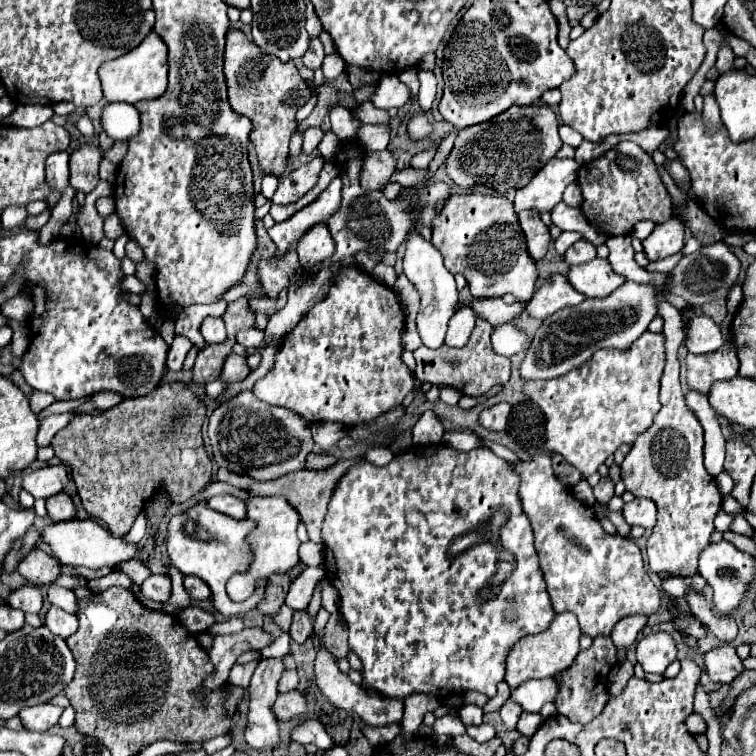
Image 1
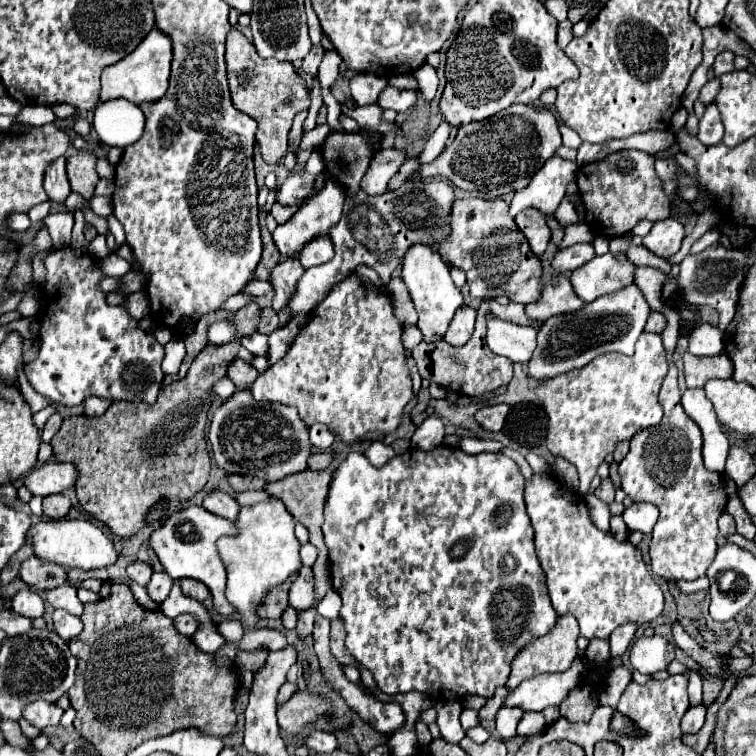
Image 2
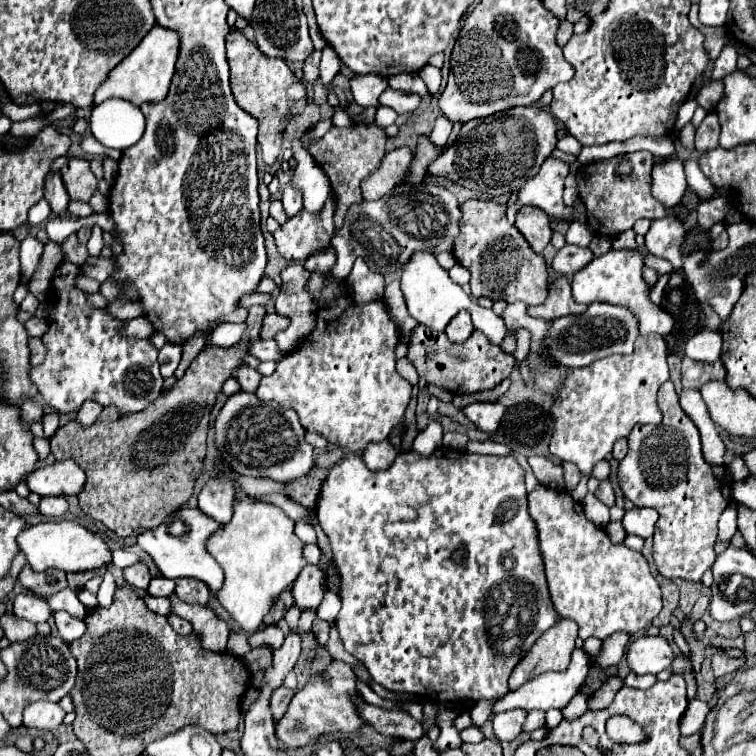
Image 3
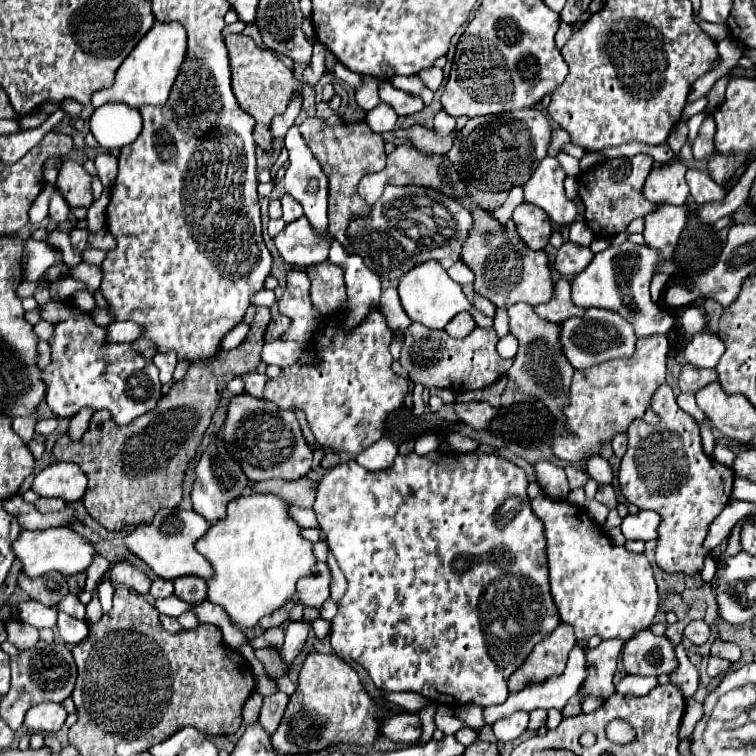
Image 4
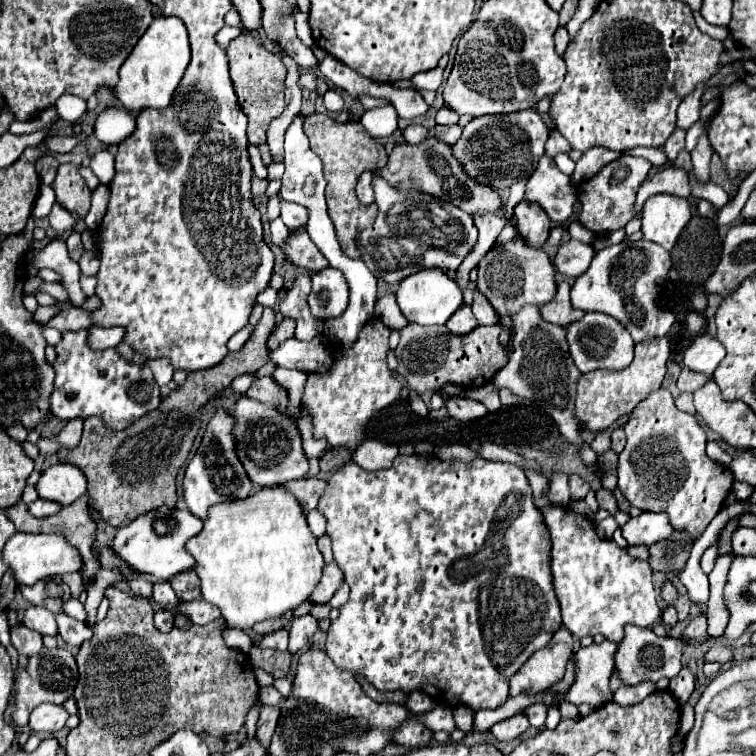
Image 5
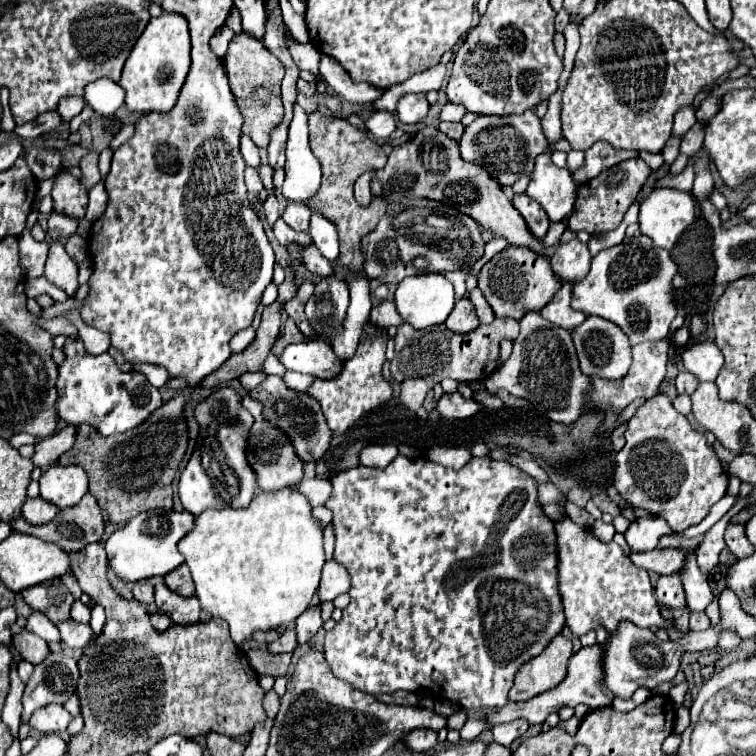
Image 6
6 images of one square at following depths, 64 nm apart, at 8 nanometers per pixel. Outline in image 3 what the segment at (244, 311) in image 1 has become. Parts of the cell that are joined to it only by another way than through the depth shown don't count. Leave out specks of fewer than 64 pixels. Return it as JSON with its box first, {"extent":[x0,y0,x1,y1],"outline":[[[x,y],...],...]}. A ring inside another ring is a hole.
{"extent":[50,306,264,536],"outline":[[[250,306],[242,340],[228,350],[218,346],[204,348],[186,374],[144,412],[120,416],[116,408],[104,408],[88,428],[82,428],[76,420],[58,428],[50,440],[54,458],[72,458],[86,472],[86,484],[78,494],[84,514],[102,522],[118,536],[136,536],[156,528],[188,502],[196,478],[204,470],[206,430],[216,394],[242,364],[242,356],[248,352],[246,344],[260,338],[264,314],[264,306]]]}

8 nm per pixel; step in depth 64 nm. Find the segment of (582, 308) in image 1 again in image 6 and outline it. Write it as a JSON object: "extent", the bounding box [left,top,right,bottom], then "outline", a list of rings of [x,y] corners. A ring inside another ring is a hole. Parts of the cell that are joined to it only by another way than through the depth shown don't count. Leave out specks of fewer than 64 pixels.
{"extent":[572,316,632,380],"outline":[[[586,316],[584,324],[580,324],[580,328],[574,328],[572,332],[572,340],[574,340],[574,348],[578,354],[578,362],[580,368],[586,376],[602,376],[608,380],[618,380],[622,378],[630,364],[632,364],[632,346],[628,336],[610,320],[604,320],[600,316]]]}

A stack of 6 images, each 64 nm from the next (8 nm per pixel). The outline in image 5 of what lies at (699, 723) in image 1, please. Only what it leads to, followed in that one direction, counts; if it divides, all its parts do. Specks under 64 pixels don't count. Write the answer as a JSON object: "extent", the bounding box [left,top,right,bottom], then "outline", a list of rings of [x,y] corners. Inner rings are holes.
{"extent":[678,704,694,738],"outline":[[[684,704],[682,706],[682,716],[680,716],[680,730],[678,730],[678,736],[684,738],[694,726],[694,706],[692,704]]]}

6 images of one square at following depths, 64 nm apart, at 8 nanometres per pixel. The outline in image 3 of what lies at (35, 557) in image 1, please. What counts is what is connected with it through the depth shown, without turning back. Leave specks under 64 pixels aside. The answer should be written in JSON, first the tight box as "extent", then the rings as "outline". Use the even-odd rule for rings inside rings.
{"extent":[18,566,66,598],"outline":[[[28,566],[22,568],[18,580],[22,582],[24,588],[28,588],[30,592],[46,598],[50,594],[56,594],[60,592],[62,588],[66,588],[66,572],[60,572],[60,570],[44,570],[44,572],[32,572]]]}

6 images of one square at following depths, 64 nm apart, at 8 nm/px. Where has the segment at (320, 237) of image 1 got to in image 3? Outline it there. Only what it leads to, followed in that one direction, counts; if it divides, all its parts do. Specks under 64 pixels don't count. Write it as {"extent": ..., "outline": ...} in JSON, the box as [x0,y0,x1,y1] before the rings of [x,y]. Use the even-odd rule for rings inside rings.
{"extent":[304,248,336,272],"outline":[[[328,248],[328,252],[316,252],[316,256],[308,256],[308,260],[304,260],[304,268],[308,272],[314,272],[314,270],[328,272],[334,262],[336,262],[334,248]]]}

